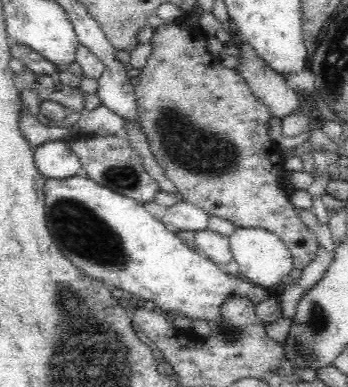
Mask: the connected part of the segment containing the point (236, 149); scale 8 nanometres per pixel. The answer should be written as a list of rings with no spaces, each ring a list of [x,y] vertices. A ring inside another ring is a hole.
[[[160,24],[159,28],[154,29],[154,34],[151,37],[150,43],[153,50],[151,50],[151,56],[149,56],[147,64],[142,68],[138,76],[139,82],[135,89],[139,125],[148,139],[151,153],[156,158],[159,167],[165,172],[165,177],[175,185],[184,201],[195,204],[195,206],[205,210],[210,216],[214,215],[215,217],[227,220],[235,226],[252,229],[262,228],[276,234],[285,243],[289,252],[291,252],[293,267],[303,271],[311,260],[315,258],[319,244],[316,234],[301,221],[294,205],[291,203],[290,196],[293,190],[285,185],[287,171],[284,168],[284,158],[281,150],[274,144],[268,134],[268,122],[271,117],[269,116],[269,109],[253,94],[246,80],[239,73],[235,76],[233,69],[225,68],[222,64],[213,62],[214,56],[211,56],[211,53],[207,52],[207,48],[205,48],[205,38],[207,38],[207,35],[204,32],[195,32],[195,30],[197,28],[193,28],[193,26],[181,28],[181,26],[165,26],[165,24]]]

